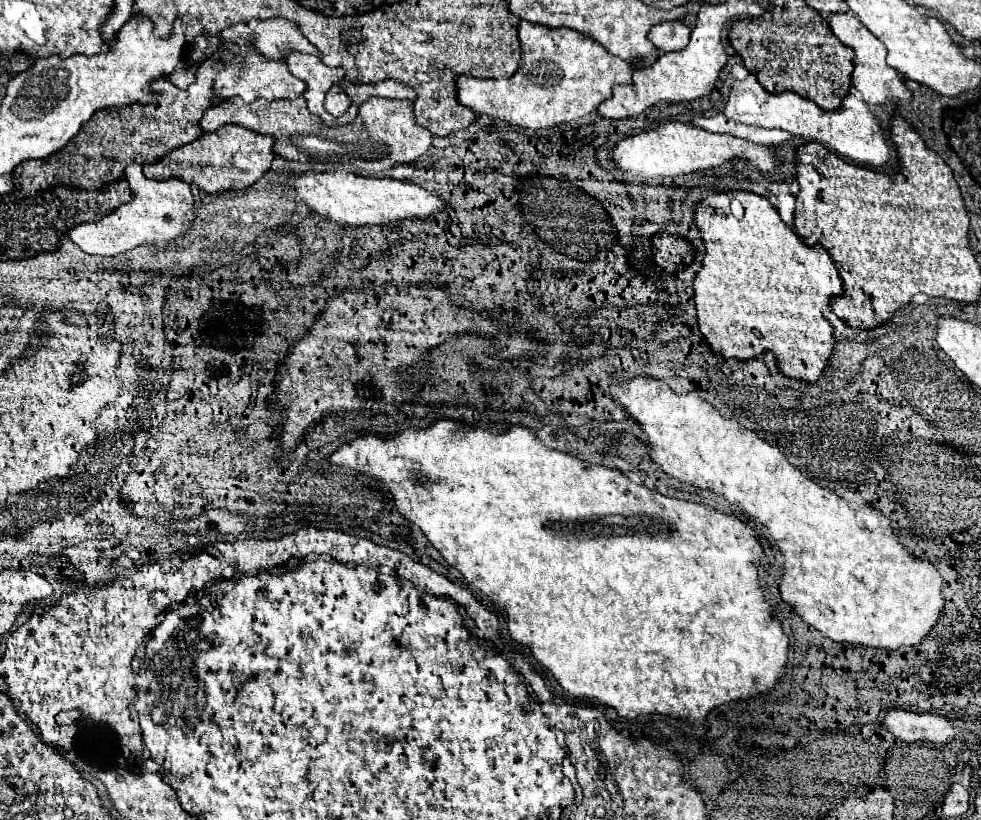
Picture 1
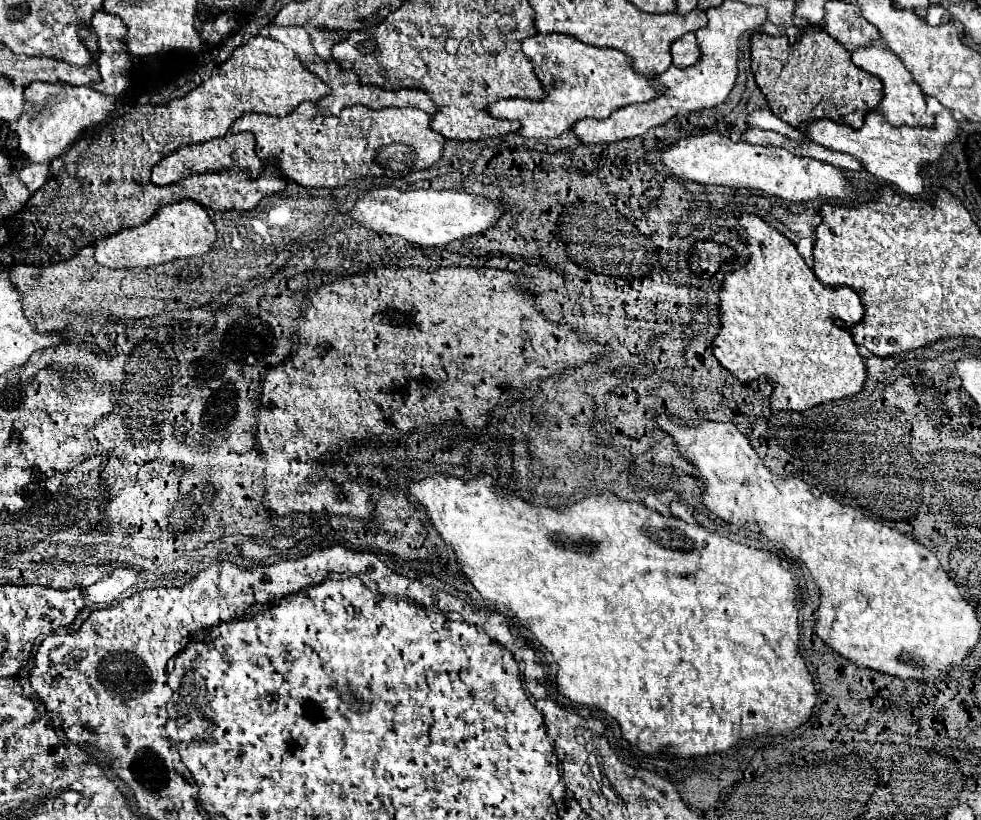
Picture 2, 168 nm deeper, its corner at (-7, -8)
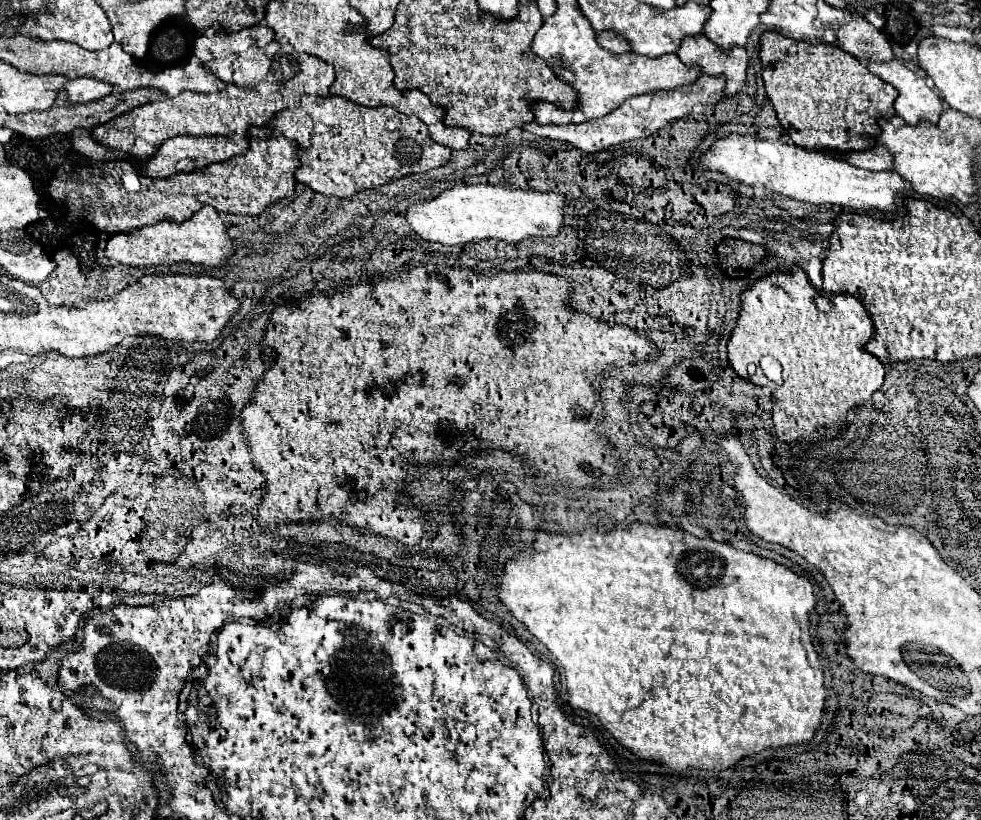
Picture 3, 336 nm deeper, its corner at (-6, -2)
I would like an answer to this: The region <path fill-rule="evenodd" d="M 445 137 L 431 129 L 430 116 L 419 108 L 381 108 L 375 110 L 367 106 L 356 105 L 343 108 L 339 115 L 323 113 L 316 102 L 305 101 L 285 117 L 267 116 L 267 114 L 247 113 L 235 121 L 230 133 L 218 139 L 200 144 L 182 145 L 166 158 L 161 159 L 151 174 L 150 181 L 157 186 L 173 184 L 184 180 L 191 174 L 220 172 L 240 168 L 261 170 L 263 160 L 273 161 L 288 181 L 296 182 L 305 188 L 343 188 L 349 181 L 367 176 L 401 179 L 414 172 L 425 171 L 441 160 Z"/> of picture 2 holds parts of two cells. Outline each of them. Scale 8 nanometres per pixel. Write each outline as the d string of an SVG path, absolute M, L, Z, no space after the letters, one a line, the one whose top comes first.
M305 101L285 117L247 113L235 121L230 133L252 132L256 153L261 161L273 161L288 181L305 188L343 188L349 181L367 176L401 179L414 172L425 171L441 160L445 137L431 129L430 116L419 108L381 108L375 110L356 105L343 108L339 115L323 113L316 102Z
M246 131L227 133L226 136L200 144L182 145L153 166L150 181L157 186L165 186L166 184L184 180L191 174L220 172L221 170L231 170L231 168L235 167L246 170L261 170L264 162L259 158L255 147L254 134Z

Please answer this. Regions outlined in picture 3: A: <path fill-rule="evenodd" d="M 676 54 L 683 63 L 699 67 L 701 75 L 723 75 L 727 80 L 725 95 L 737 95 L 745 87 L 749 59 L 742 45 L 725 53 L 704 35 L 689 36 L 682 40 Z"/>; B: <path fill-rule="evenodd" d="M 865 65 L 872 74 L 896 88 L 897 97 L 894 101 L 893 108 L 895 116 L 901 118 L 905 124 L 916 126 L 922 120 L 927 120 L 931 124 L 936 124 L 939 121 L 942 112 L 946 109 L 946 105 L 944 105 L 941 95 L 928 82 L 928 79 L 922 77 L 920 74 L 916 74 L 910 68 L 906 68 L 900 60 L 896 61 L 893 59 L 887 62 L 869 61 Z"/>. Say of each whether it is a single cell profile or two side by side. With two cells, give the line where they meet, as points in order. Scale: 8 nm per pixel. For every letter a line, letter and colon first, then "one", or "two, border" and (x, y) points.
A: one
B: one

